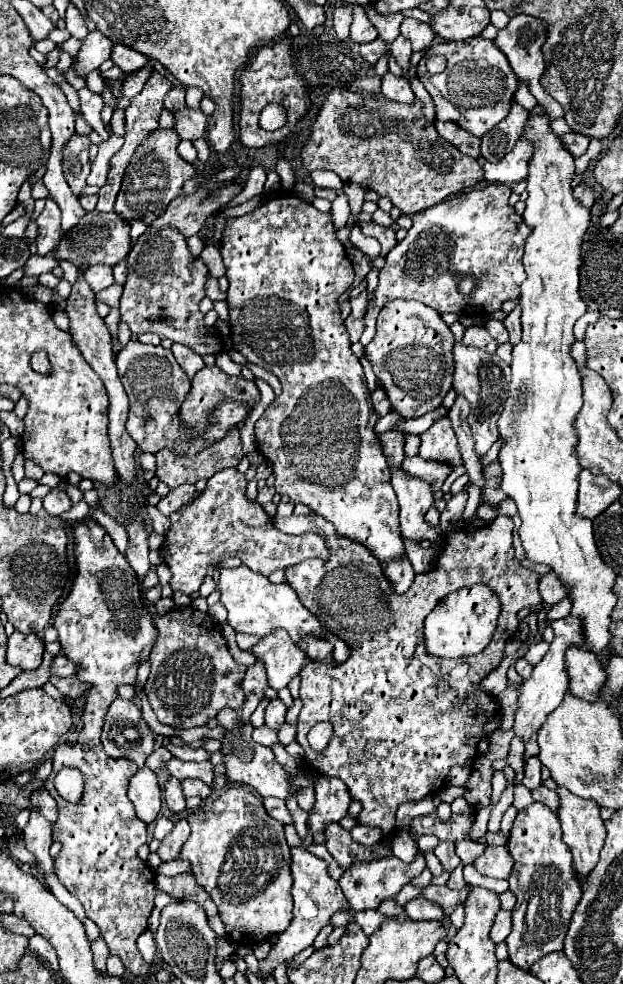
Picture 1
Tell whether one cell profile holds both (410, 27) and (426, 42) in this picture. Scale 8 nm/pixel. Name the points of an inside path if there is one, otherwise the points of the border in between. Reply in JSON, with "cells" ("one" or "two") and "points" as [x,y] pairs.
{"cells":"one","points":[[419,34]]}

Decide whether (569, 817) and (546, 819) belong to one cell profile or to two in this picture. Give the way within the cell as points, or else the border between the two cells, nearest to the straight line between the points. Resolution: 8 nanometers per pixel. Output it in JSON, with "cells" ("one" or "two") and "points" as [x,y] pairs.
{"cells":"two","points":[[557,813],[559,825],[561,825],[563,830],[563,841],[566,843],[566,846],[570,847],[570,852],[572,853],[574,872]]}

